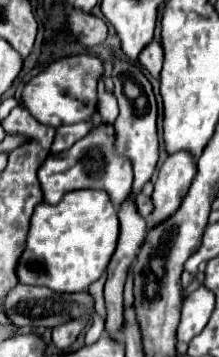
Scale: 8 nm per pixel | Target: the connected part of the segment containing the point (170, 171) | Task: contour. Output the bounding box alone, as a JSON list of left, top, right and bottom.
[148,152,196,228]

